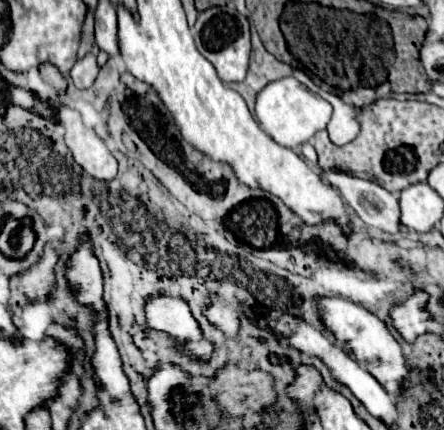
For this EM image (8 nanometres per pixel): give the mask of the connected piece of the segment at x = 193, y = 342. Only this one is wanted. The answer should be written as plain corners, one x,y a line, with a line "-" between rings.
163,292
145,298
145,326
169,334
181,354
209,362
213,356
213,342
203,336
199,322
193,318
189,304
181,296
167,296

